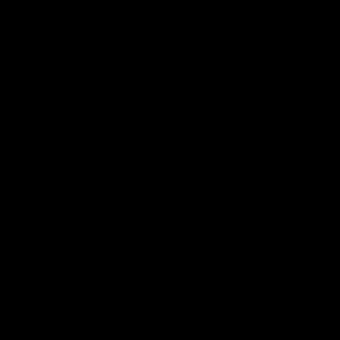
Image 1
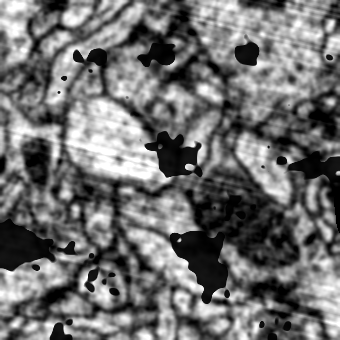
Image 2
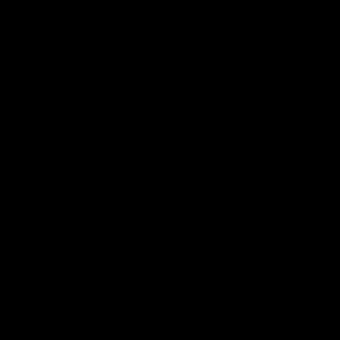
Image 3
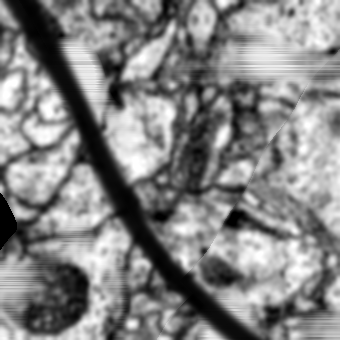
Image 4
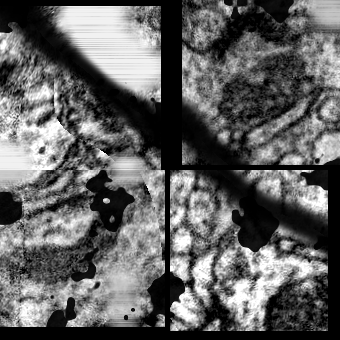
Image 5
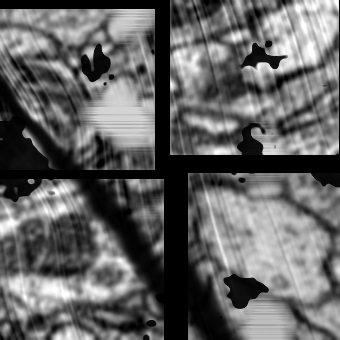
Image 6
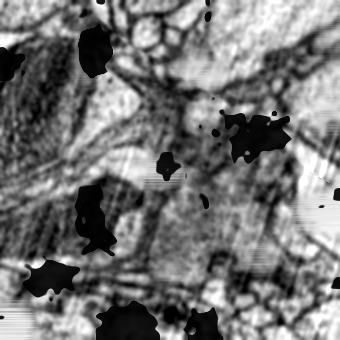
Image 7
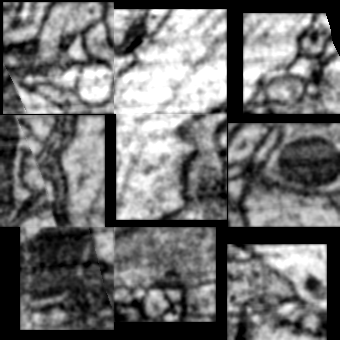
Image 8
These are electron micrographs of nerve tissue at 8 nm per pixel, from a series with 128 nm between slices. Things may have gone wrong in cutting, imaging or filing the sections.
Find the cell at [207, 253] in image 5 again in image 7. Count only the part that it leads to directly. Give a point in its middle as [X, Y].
[284, 226]

